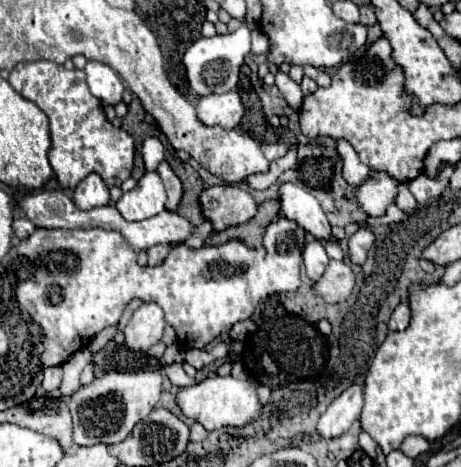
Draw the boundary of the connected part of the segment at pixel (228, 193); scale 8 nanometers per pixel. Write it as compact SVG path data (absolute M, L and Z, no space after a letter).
M213 185L199 195L201 213L211 221L213 231L237 227L253 219L257 213L257 201L241 185Z

